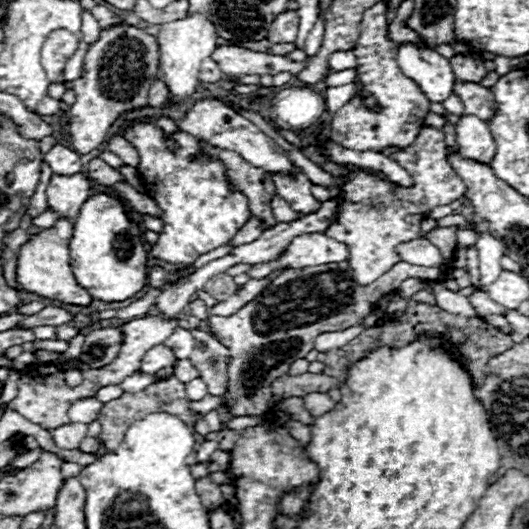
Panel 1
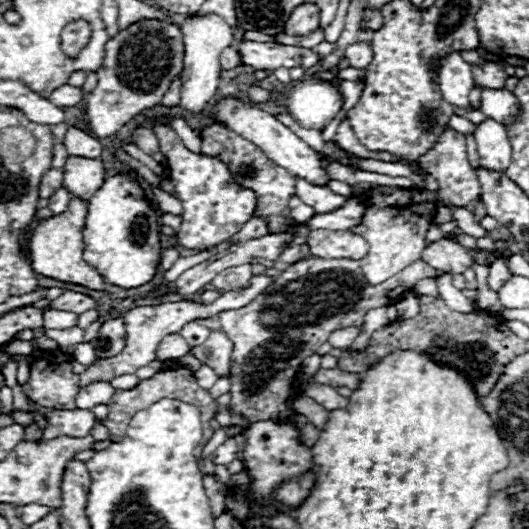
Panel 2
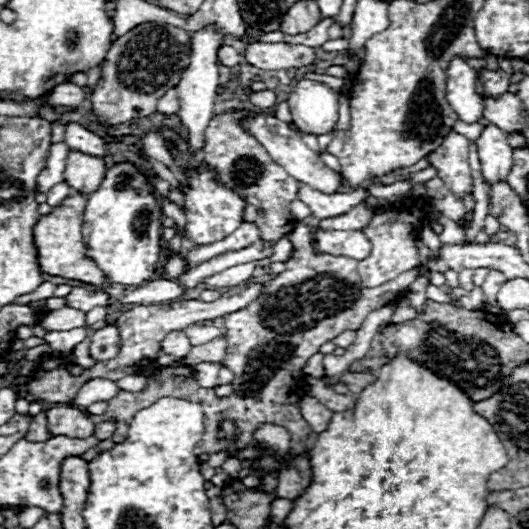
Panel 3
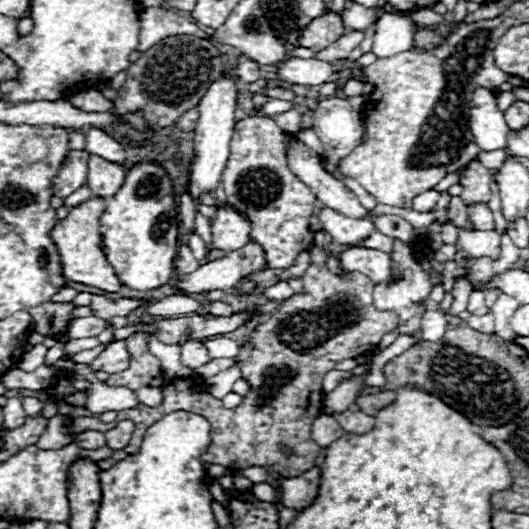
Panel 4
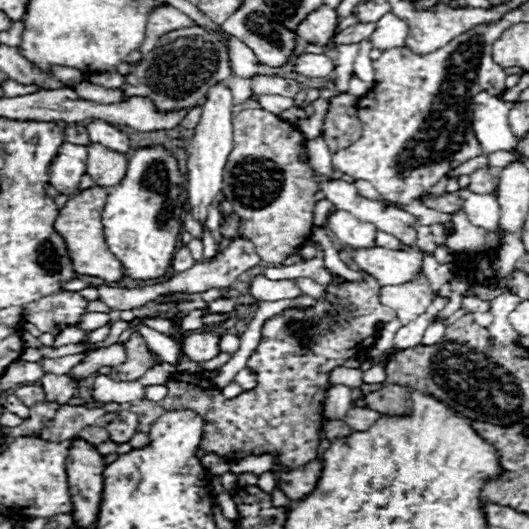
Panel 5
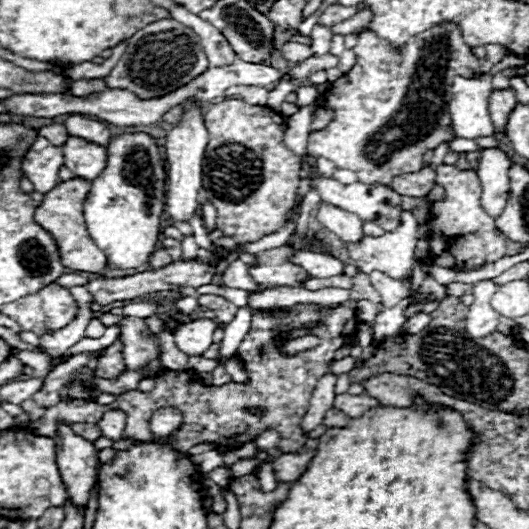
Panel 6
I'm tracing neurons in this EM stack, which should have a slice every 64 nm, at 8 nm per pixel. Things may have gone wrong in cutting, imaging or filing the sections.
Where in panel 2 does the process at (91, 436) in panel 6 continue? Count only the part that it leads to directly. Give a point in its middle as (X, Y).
(79, 423)

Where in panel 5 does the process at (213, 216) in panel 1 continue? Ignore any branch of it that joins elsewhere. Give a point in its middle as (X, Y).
(229, 228)

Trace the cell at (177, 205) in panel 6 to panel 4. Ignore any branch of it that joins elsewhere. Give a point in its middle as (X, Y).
(216, 111)

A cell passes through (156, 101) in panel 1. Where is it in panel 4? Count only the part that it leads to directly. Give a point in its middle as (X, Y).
(187, 124)

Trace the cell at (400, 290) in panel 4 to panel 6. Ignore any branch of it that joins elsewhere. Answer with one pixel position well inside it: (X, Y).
(391, 292)

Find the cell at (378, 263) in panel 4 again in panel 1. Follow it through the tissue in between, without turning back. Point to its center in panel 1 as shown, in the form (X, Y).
(311, 250)

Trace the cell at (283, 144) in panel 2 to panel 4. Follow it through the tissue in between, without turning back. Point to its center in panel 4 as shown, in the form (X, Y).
(334, 195)

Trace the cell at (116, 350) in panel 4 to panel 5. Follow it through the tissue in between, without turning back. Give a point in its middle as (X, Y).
(111, 356)

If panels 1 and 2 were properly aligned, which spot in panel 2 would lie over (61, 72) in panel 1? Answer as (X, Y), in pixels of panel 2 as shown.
(80, 60)

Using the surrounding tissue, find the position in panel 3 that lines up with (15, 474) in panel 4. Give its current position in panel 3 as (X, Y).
(7, 467)

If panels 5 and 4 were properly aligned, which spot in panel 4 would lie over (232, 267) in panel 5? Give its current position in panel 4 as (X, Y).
(231, 272)

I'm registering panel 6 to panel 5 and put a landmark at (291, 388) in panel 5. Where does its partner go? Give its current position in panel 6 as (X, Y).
(279, 377)

